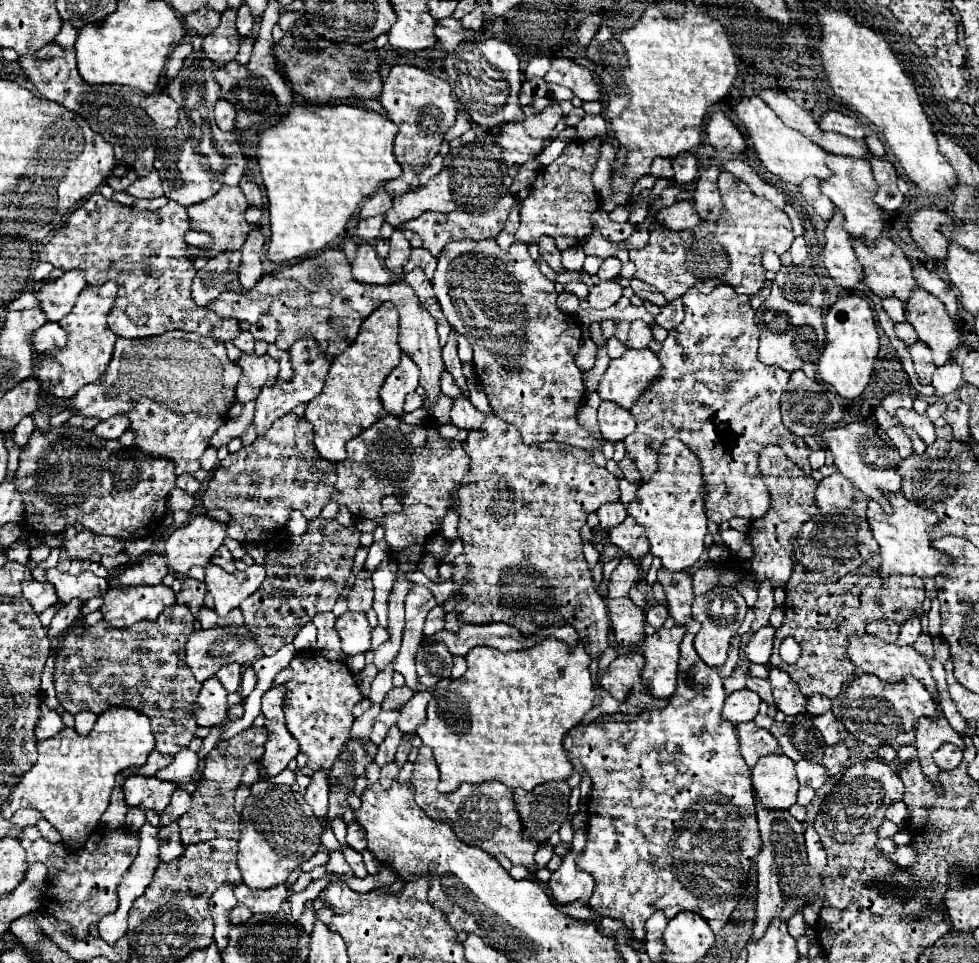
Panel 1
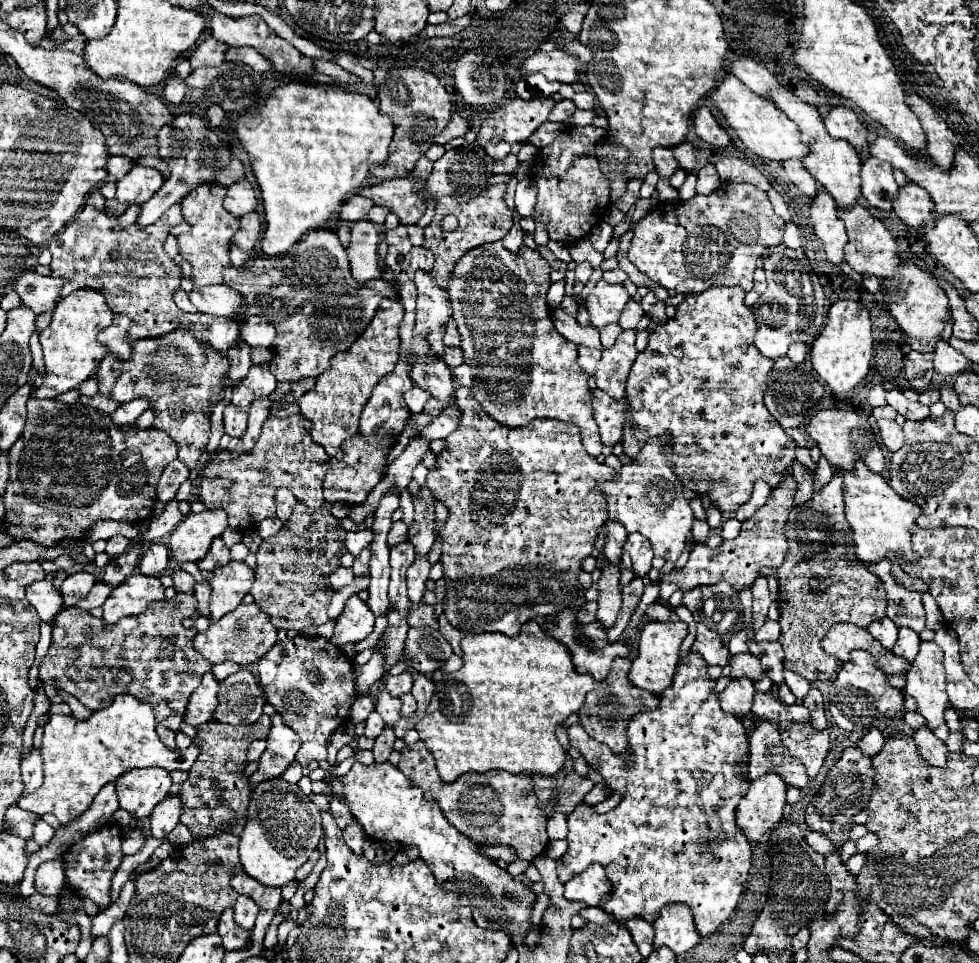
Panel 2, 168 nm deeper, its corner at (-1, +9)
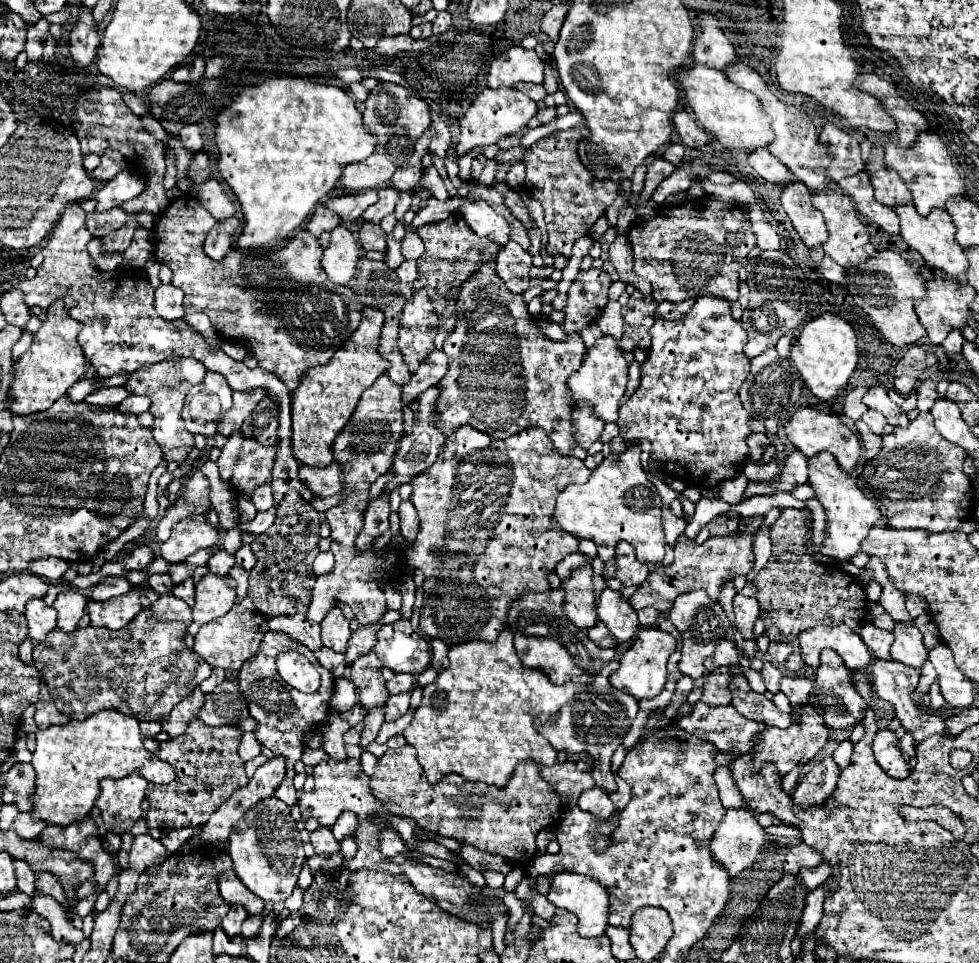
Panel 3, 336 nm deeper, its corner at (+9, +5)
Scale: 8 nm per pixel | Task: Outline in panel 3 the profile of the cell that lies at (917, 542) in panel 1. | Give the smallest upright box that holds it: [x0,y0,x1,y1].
[808,451,882,559]

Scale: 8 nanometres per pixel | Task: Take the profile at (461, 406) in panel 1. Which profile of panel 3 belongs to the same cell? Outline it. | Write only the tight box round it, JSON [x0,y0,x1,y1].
[388,363,412,385]

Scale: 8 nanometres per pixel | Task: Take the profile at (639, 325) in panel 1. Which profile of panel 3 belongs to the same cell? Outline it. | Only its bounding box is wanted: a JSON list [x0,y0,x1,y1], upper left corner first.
[596,301,622,339]

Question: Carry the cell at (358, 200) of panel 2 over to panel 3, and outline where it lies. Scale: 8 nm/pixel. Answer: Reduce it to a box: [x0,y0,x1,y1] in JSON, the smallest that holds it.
[306,205,340,237]

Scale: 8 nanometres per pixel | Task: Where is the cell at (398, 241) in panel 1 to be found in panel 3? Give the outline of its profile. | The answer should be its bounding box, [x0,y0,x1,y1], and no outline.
[358,221,386,253]

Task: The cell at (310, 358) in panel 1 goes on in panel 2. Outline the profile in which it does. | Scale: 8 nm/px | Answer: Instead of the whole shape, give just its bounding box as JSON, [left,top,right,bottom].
[242,397,274,451]

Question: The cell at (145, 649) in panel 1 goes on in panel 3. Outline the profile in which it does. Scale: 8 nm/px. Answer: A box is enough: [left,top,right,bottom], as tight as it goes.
[32,595,210,721]

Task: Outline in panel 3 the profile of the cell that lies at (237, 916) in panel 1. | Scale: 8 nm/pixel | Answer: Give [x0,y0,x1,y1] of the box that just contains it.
[222,905,248,937]

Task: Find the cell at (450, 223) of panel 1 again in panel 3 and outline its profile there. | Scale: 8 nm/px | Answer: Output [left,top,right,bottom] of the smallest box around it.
[414,215,498,346]

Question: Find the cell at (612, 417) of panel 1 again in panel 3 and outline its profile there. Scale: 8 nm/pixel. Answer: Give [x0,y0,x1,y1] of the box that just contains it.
[572,405,604,449]

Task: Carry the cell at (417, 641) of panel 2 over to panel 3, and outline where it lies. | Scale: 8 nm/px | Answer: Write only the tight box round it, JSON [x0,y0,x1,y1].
[374,619,430,675]

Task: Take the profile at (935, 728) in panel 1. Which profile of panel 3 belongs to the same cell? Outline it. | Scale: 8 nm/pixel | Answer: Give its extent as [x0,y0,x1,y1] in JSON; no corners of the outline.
[890,621,928,669]

